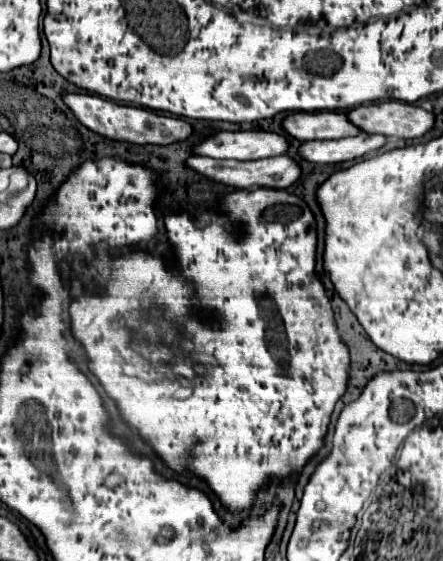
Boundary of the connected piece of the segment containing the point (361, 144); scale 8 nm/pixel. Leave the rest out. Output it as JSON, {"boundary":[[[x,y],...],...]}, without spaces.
{"boundary":[[[360,133],[360,137],[346,137],[336,141],[310,141],[300,147],[300,155],[312,163],[344,163],[360,159],[386,145],[384,135]]]}

